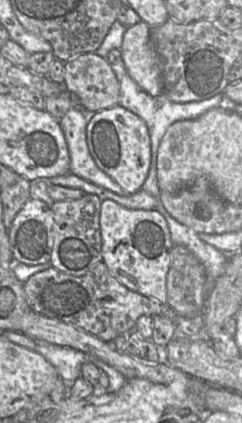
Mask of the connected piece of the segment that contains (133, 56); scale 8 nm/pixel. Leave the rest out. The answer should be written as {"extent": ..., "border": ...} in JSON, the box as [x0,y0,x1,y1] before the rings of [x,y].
{"extent":[120,21,162,96],"border":[[[143,21],[128,27],[120,51],[125,69],[136,85],[150,96],[162,95],[162,70],[151,42],[151,27]]]}

